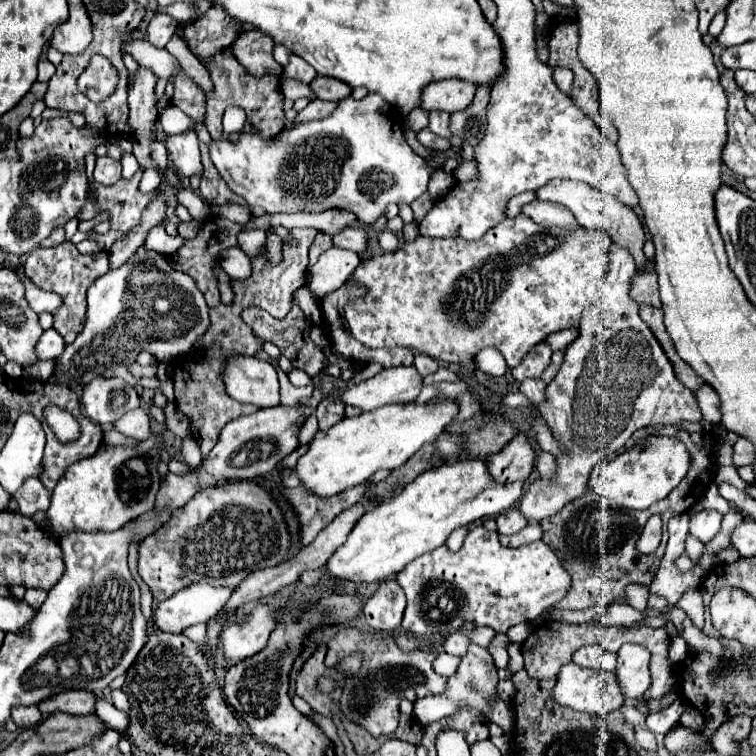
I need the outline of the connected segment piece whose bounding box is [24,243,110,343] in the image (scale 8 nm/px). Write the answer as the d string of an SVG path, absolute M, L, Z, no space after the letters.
M62 243L52 249L38 247L28 255L26 265L24 265L26 277L30 277L30 281L36 287L40 287L44 291L54 291L64 297L64 305L60 309L56 309L52 315L54 315L54 329L60 331L60 335L66 339L66 343L72 343L78 337L78 333L82 331L82 327L86 323L86 291L94 279L98 279L100 275L104 275L108 271L108 263L110 263L108 251L82 255L72 243Z

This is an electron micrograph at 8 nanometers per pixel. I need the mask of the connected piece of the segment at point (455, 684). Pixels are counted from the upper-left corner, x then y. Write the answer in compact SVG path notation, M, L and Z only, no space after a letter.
M470 645L470 651L464 655L464 659L460 659L456 673L452 677L448 677L446 693L428 695L428 697L418 699L414 703L414 717L418 719L420 725L430 725L438 719L458 713L460 709L474 709L474 711L482 713L484 717L488 717L490 723L496 723L506 733L512 733L514 731L514 711L512 711L510 703L500 699L496 685L498 685L498 667L496 667L490 651L480 645Z

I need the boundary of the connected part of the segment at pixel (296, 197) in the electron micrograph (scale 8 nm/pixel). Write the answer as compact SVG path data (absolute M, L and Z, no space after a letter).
M368 93L360 101L346 97L338 101L338 107L326 119L310 121L290 131L284 129L284 133L272 141L260 141L256 135L240 135L236 143L228 139L212 141L210 155L228 187L252 209L254 205L260 205L266 213L320 213L326 209L348 209L358 215L360 223L372 225L384 215L390 203L410 205L424 195L428 191L428 181L436 171L436 167L430 167L426 159L418 157L410 149L404 139L402 125L404 121L396 107L388 105L380 95Z

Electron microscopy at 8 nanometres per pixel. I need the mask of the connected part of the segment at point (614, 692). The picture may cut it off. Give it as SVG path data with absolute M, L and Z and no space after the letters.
M566 663L560 669L550 699L562 707L598 717L604 717L606 713L618 709L624 703L624 697L620 697L620 689L616 689L616 675L612 671L592 671L578 667L576 663Z

